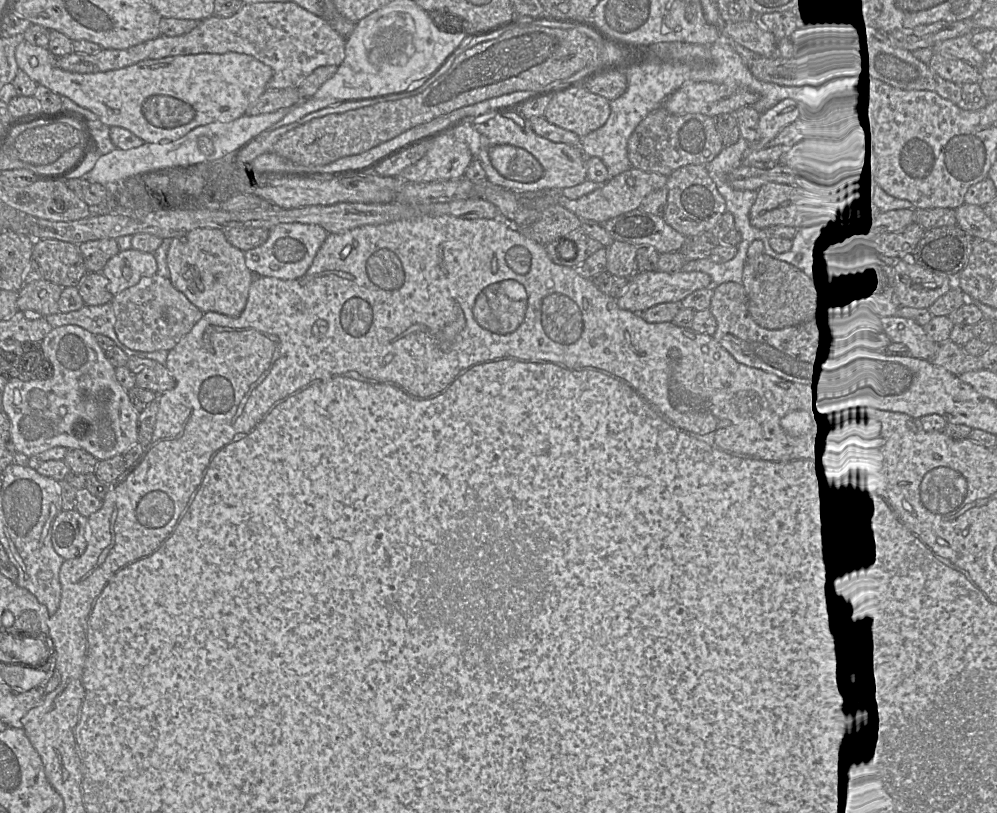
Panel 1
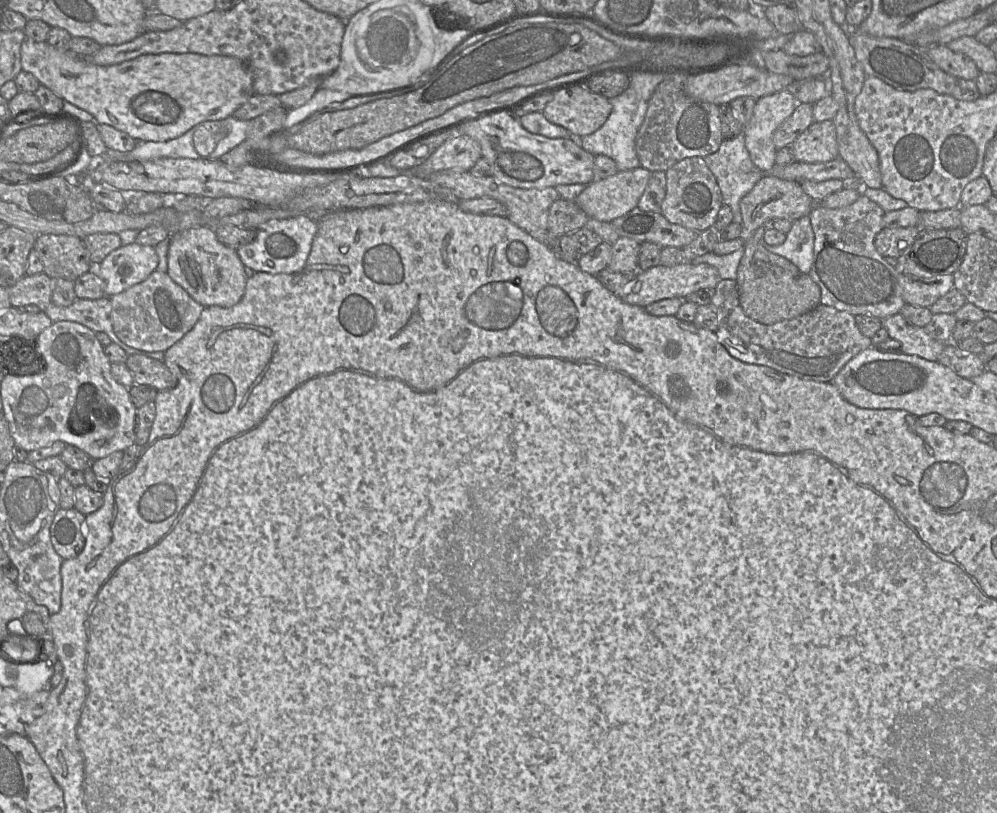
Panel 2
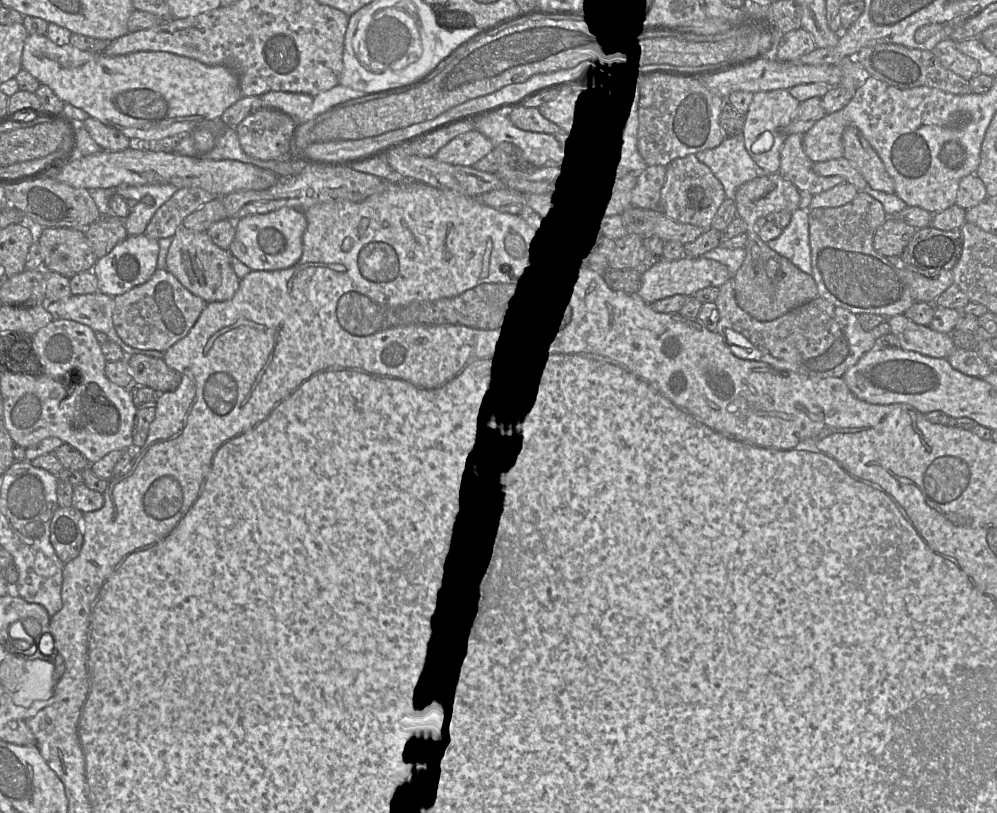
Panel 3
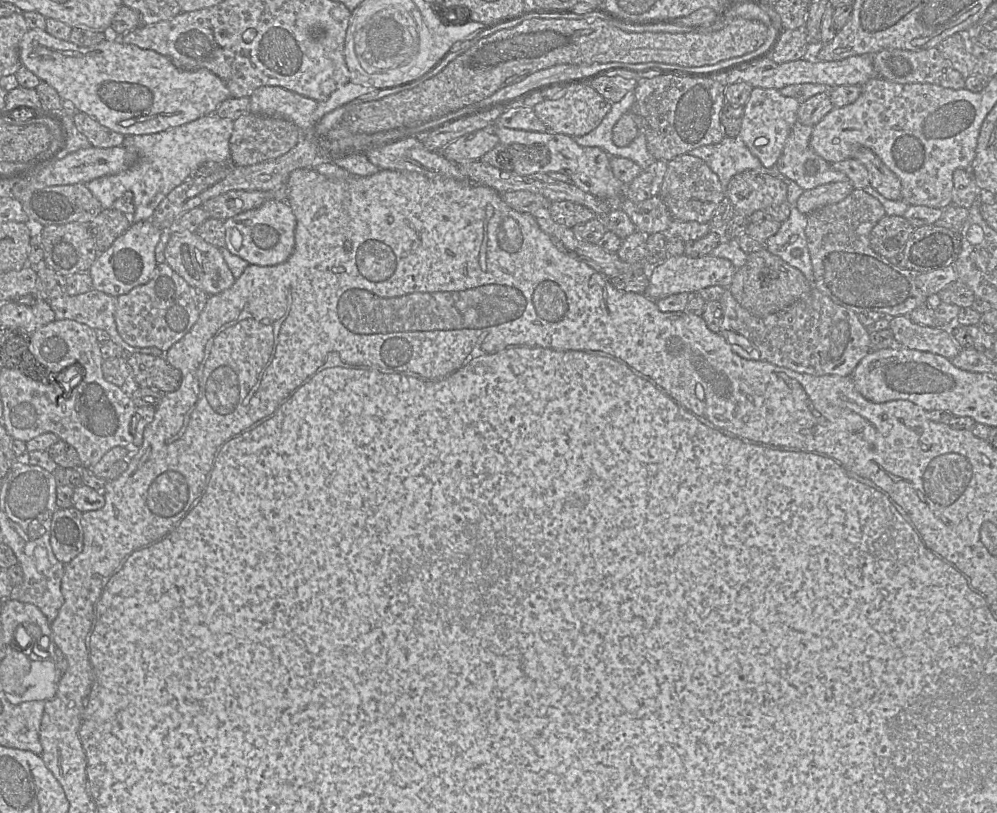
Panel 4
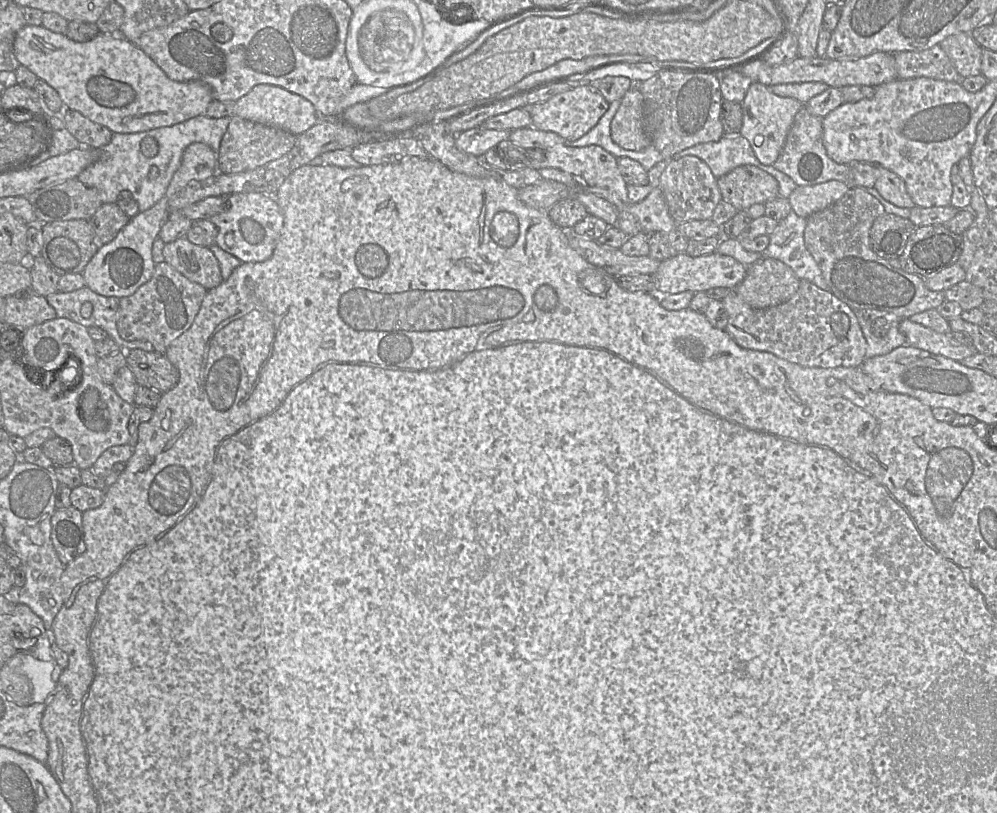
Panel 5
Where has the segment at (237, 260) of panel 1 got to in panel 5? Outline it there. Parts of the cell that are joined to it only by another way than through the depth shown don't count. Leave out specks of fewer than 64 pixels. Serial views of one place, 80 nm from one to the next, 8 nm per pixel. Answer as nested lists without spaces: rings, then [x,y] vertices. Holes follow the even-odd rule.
[[[186,237],[165,243],[163,255],[170,266],[207,290],[224,281],[219,262],[209,247],[193,244]]]

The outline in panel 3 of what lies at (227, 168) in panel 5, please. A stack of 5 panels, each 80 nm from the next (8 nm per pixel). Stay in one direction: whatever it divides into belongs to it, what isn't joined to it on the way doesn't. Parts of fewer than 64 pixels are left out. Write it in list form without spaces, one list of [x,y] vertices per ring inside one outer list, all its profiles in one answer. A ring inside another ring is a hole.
[[[260,108],[235,128],[243,151],[260,160],[282,160],[292,152],[296,123],[288,114]]]

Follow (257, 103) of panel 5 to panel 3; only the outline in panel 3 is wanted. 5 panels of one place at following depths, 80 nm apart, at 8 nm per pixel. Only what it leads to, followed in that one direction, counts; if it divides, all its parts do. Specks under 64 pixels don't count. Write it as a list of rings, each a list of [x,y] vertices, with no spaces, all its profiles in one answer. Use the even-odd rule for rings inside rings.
[[[268,91],[260,95],[262,108],[273,108],[288,114],[296,123],[303,122],[303,117],[312,106],[313,97],[305,93]]]

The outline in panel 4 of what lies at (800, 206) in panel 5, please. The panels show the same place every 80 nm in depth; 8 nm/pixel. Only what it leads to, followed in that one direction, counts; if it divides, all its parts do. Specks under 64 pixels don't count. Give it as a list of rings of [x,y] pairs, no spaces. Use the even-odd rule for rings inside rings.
[[[832,182],[805,190],[796,202],[796,208],[808,215],[814,210],[845,199],[855,188],[851,182]]]

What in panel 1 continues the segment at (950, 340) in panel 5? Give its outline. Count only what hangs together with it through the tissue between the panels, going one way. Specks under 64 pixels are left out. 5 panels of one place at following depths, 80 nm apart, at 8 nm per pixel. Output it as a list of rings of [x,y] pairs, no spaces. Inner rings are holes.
[[[888,316],[881,320],[882,333],[893,343],[907,347],[909,356],[931,360],[938,345],[925,333],[923,326],[900,316]]]

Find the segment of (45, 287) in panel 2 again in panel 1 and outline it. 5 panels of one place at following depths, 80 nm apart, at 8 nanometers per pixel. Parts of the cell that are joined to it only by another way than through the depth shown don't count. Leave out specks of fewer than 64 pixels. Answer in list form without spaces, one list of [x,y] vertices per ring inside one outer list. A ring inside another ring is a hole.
[[[44,278],[24,283],[18,291],[17,308],[20,311],[33,310],[44,317],[56,314],[60,312],[58,301],[63,288]]]

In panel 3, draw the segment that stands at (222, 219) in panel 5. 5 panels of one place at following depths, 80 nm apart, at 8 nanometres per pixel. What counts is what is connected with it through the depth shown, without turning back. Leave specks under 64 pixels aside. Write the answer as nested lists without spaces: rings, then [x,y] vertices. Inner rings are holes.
[[[290,207],[244,216],[235,222],[236,233],[228,251],[251,270],[286,269],[296,264],[302,255],[302,237],[306,227],[304,212]]]

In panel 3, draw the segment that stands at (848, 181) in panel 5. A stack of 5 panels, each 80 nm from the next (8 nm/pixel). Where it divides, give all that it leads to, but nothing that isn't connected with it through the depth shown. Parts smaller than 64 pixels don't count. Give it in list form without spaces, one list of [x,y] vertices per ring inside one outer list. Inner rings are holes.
[[[804,134],[788,135],[780,152],[778,174],[799,191],[816,195],[845,182],[842,176],[819,176],[803,149]]]

